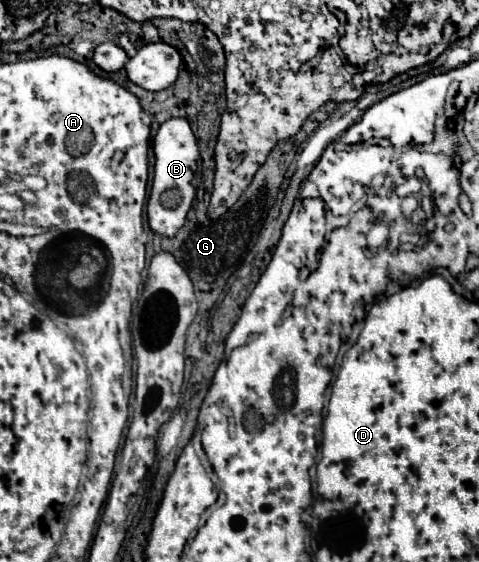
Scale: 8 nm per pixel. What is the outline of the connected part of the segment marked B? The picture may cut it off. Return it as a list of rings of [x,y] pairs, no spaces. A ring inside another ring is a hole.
[[[187,118],[165,120],[153,138],[153,150],[155,150],[155,176],[149,202],[146,204],[147,220],[153,232],[173,236],[185,222],[185,216],[193,204],[195,190],[201,178],[199,146]]]

